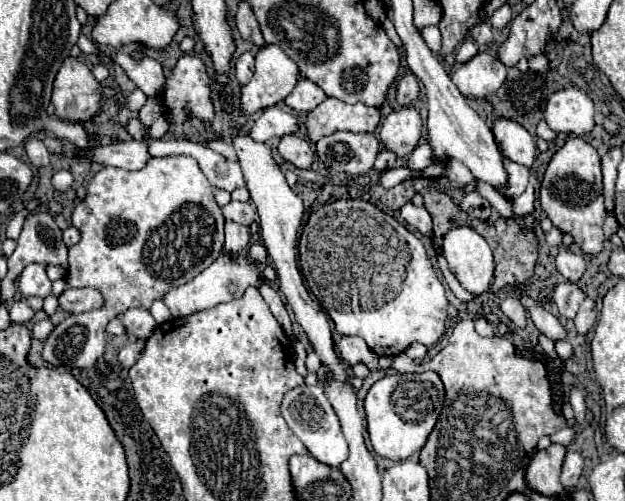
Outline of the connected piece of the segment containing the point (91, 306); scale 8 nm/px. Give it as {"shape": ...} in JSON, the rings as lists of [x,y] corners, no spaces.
{"shape":[[[67,288],[57,300],[59,300],[61,310],[69,314],[95,310],[103,304],[101,292],[95,288]]]}

